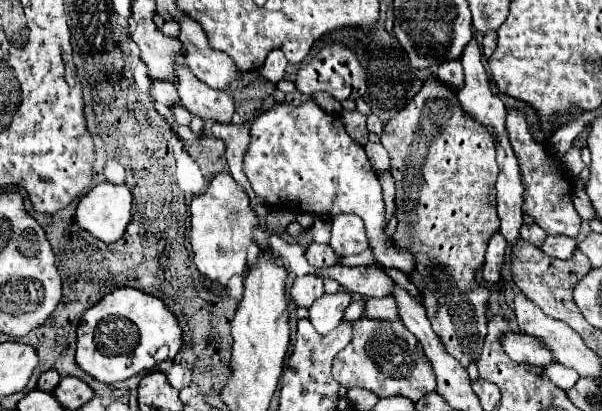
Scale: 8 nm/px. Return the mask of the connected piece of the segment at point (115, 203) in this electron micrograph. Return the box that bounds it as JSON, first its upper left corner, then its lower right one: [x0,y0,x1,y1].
[78,182,132,244]

